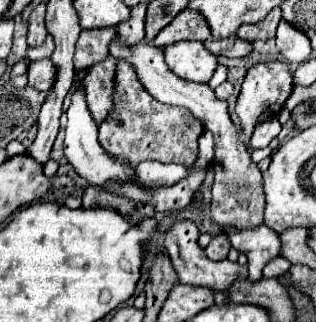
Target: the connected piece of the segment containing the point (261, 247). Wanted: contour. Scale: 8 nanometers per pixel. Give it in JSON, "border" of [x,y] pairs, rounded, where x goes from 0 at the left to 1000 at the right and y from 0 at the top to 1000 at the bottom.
{"border":[[[816,702],[797,714],[703,714],[722,727],[734,764],[785,795],[785,863],[804,876],[829,857],[829,832],[861,801],[886,795],[886,733],[848,702]]]}

